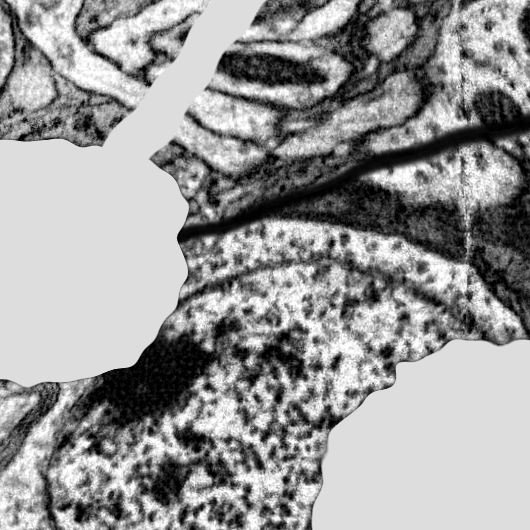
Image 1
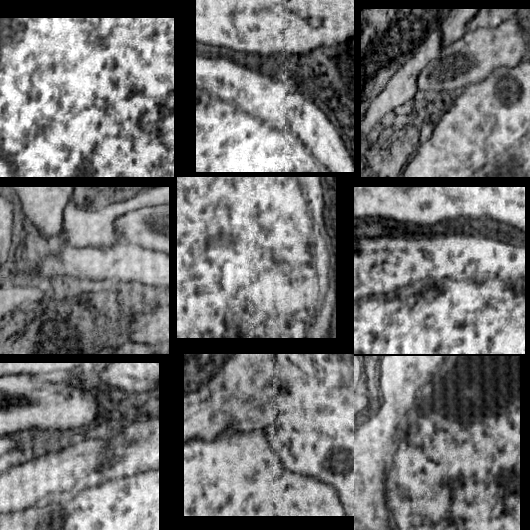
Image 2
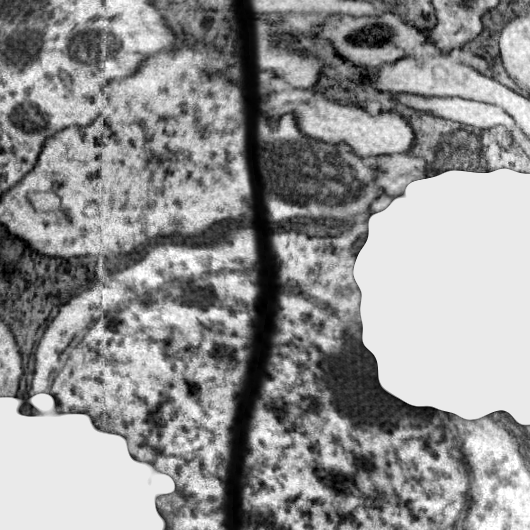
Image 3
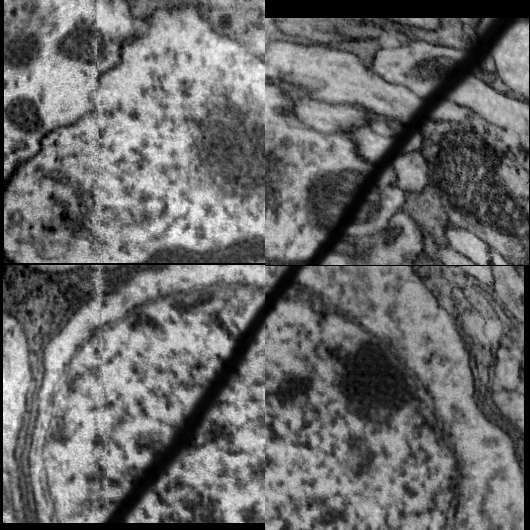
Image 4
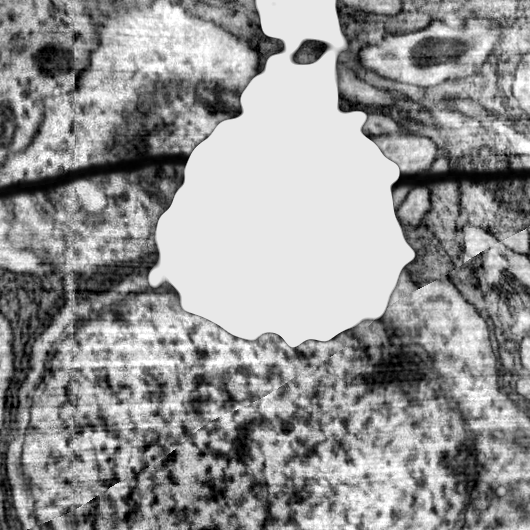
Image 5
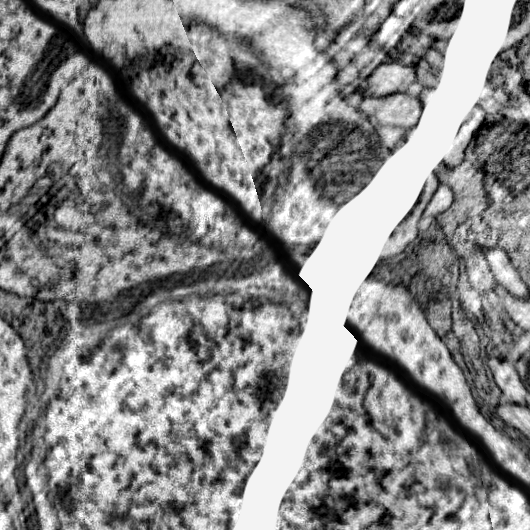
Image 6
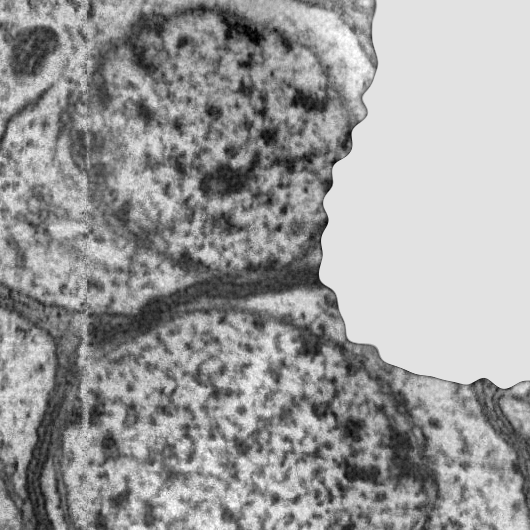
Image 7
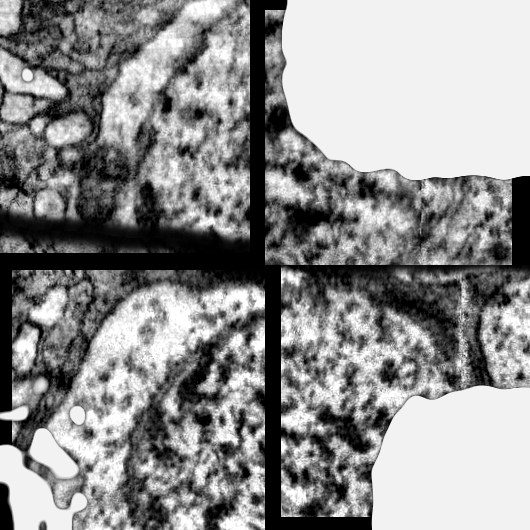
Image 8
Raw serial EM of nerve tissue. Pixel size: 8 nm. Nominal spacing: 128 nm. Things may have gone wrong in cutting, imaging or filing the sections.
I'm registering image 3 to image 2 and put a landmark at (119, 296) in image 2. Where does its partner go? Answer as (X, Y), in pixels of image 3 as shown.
(389, 110)

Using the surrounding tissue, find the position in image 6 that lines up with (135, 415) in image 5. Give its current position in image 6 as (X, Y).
(145, 419)

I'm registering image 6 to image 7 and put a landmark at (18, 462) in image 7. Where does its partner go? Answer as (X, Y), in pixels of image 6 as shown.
(15, 466)

